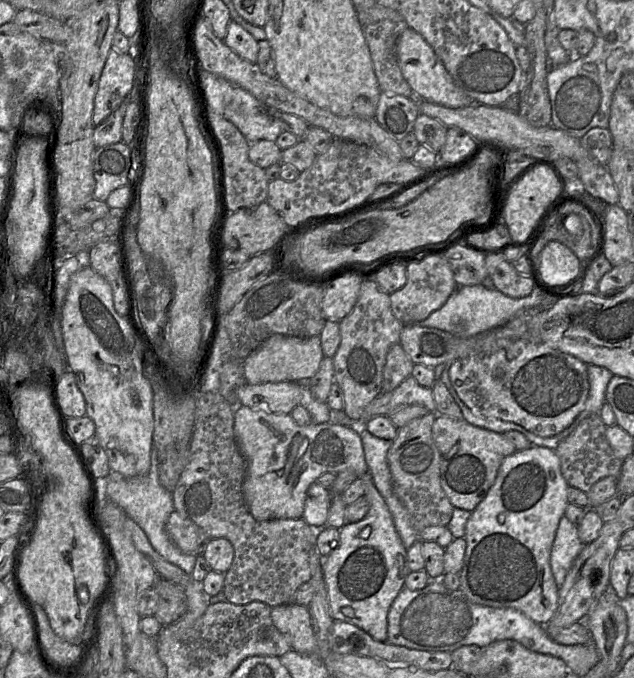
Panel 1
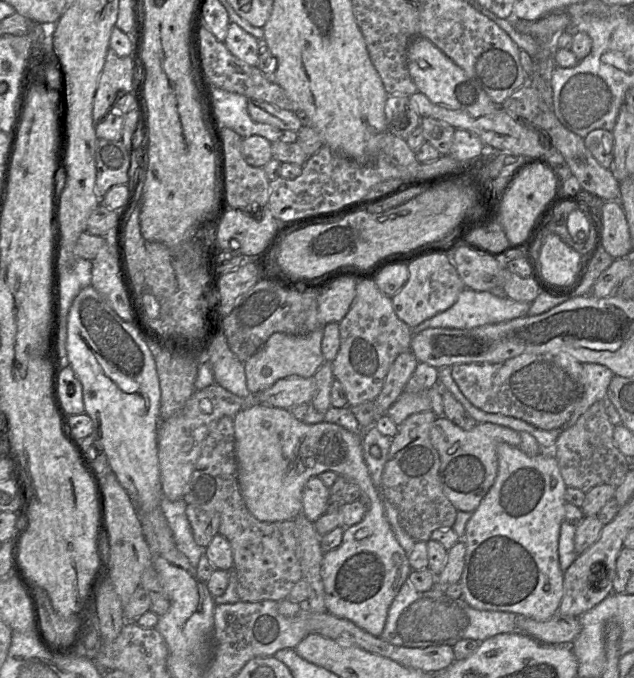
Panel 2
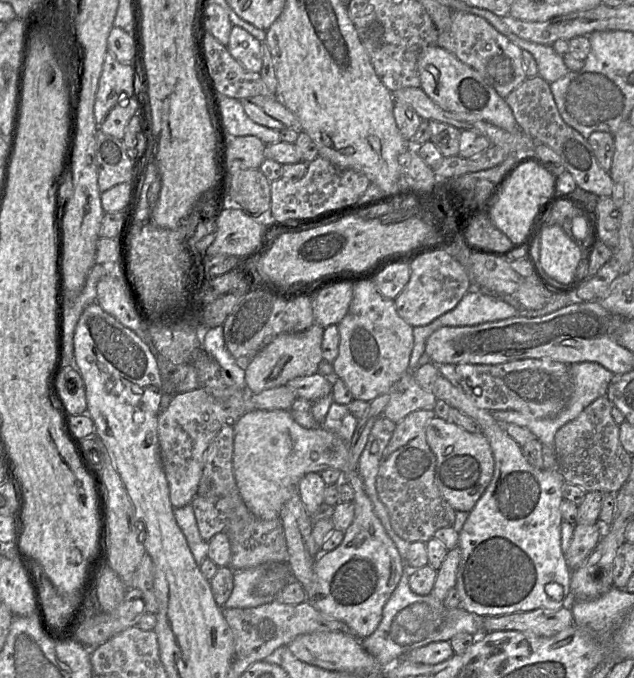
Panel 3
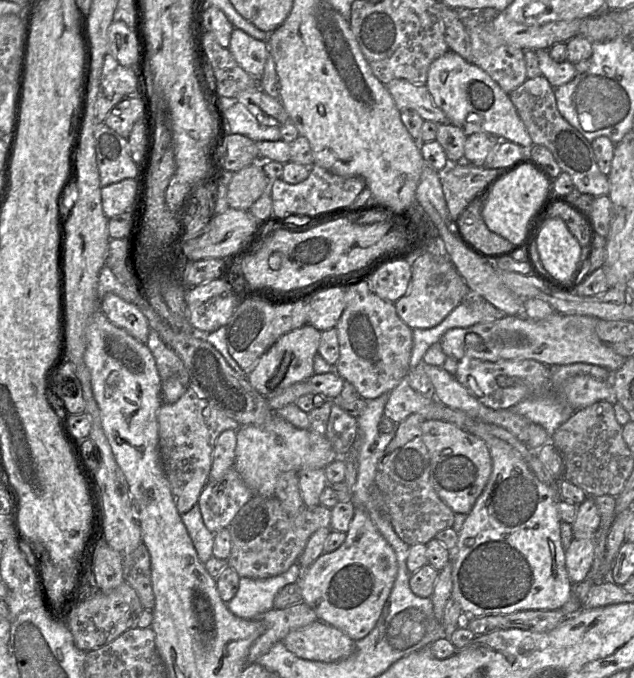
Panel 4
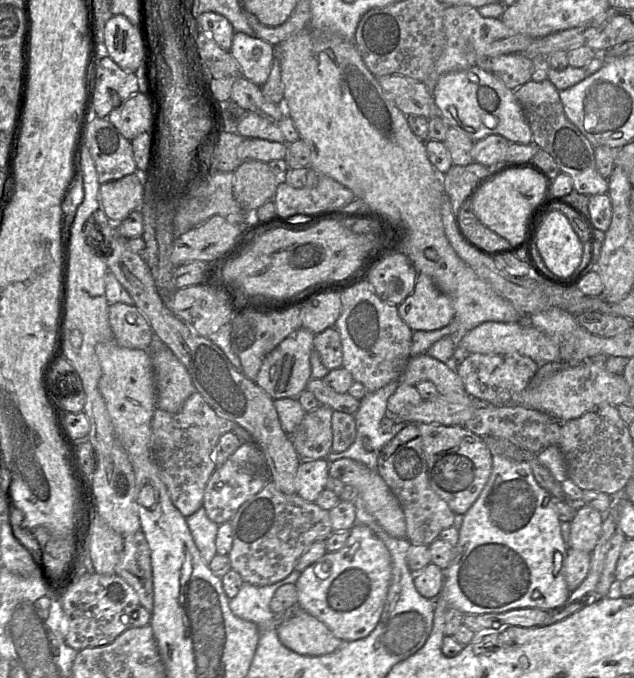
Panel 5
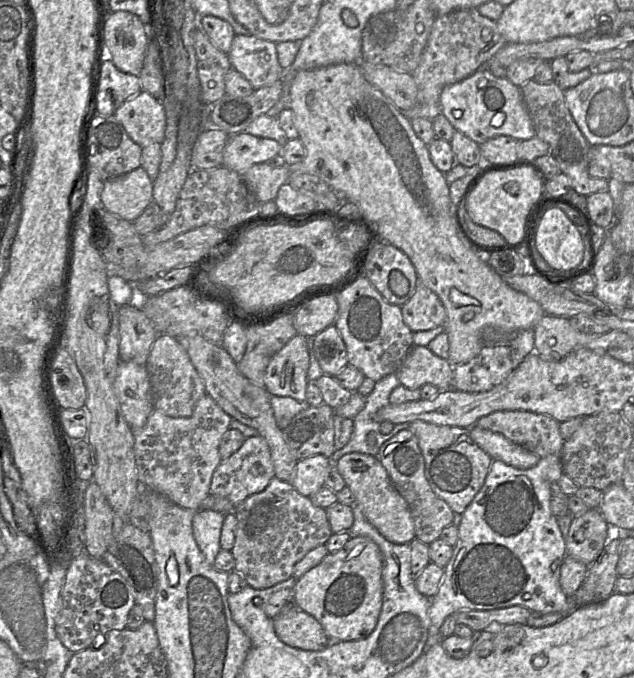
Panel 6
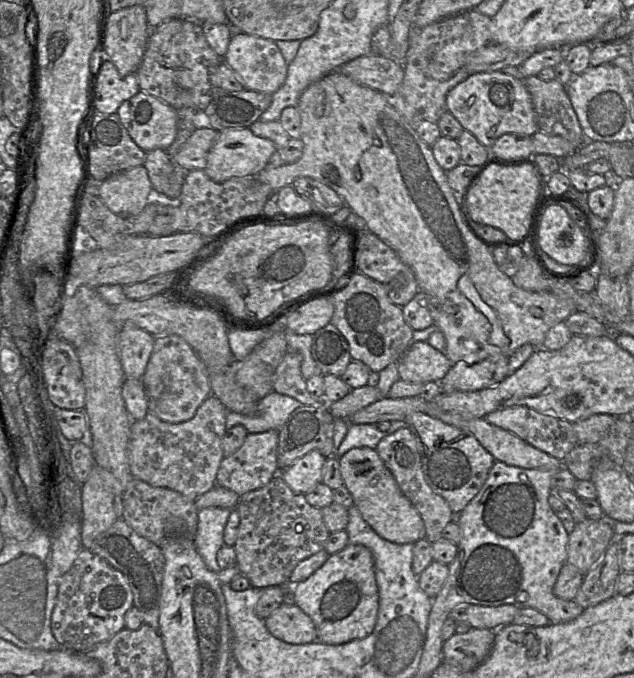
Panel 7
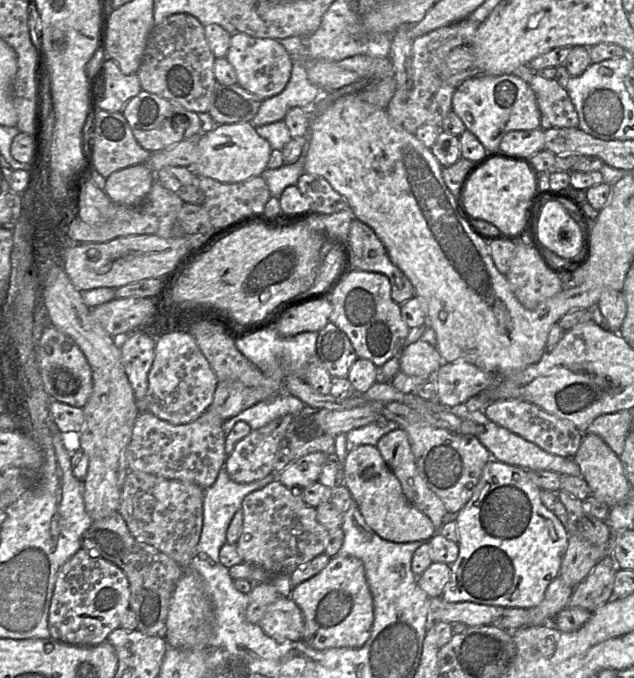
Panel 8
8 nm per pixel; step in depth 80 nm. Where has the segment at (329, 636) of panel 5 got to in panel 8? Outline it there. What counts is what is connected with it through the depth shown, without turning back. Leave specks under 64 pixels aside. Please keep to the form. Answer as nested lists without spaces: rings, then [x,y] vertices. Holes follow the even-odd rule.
[[[279,596],[258,623],[264,633],[277,641],[302,641],[304,617],[291,597]]]

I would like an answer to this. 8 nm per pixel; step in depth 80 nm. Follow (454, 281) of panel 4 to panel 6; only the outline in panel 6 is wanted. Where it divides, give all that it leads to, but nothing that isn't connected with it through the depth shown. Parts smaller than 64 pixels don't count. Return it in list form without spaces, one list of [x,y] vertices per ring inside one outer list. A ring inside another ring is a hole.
[[[419,279],[413,296],[401,306],[401,314],[404,323],[412,332],[431,330],[443,325],[446,320],[446,310],[441,300],[432,290],[420,283]]]

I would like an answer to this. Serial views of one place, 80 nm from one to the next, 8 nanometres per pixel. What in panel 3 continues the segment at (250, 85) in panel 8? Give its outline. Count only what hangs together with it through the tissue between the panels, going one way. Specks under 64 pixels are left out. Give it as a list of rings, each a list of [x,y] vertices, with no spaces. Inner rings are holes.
[[[239,26],[231,28],[227,49],[246,70],[260,73],[262,67],[262,43]]]

